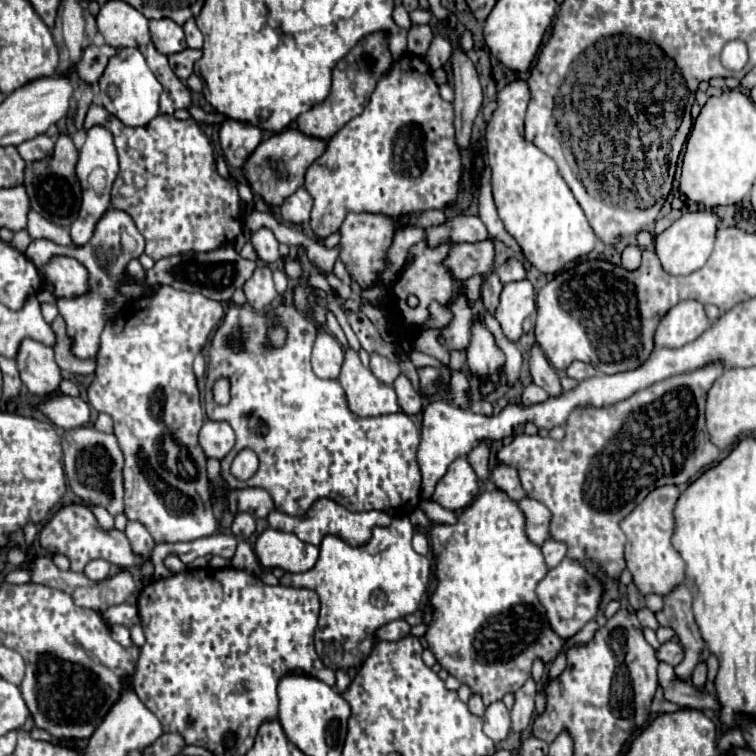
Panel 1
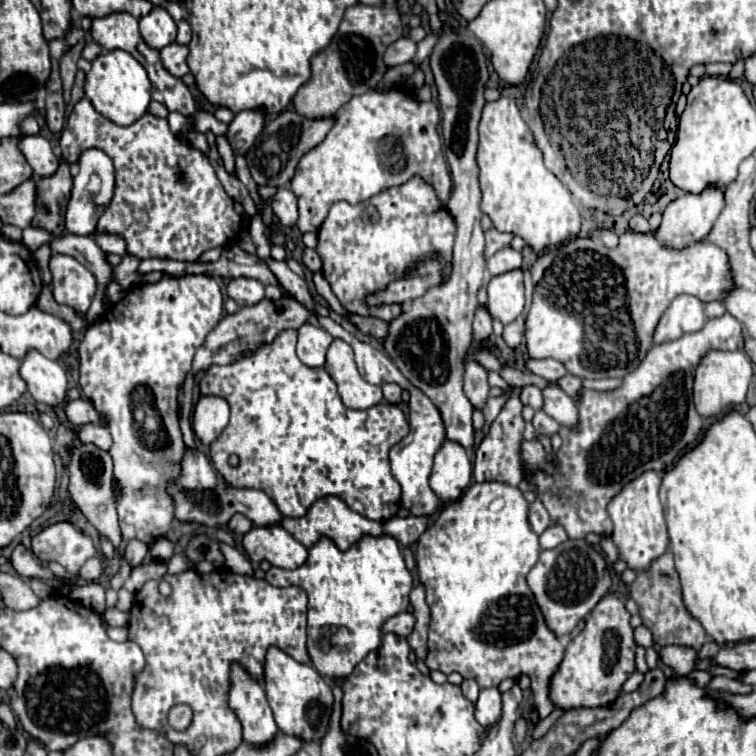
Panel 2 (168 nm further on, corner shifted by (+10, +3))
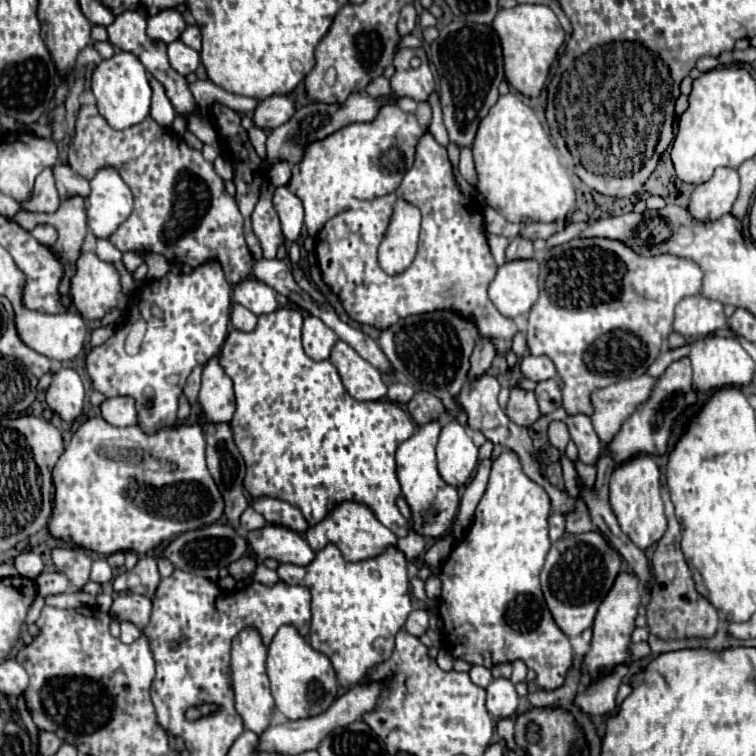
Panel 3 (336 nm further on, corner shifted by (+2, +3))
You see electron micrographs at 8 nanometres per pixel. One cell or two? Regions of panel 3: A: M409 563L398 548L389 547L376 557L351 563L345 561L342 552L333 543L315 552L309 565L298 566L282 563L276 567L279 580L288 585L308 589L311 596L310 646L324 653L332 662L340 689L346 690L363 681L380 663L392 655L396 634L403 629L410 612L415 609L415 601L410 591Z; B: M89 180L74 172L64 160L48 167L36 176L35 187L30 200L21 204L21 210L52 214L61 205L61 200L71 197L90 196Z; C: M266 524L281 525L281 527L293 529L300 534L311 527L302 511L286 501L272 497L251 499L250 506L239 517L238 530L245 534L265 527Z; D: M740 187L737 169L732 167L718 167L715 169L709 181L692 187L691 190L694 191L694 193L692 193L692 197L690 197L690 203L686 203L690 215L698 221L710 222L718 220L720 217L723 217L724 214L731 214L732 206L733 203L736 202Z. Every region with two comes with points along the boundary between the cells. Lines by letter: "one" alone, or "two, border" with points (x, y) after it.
A: one
B: two, border (53, 167), (55, 187), (61, 199)
C: two, border (250, 506), (256, 509), (265, 518), (267, 523)
D: one

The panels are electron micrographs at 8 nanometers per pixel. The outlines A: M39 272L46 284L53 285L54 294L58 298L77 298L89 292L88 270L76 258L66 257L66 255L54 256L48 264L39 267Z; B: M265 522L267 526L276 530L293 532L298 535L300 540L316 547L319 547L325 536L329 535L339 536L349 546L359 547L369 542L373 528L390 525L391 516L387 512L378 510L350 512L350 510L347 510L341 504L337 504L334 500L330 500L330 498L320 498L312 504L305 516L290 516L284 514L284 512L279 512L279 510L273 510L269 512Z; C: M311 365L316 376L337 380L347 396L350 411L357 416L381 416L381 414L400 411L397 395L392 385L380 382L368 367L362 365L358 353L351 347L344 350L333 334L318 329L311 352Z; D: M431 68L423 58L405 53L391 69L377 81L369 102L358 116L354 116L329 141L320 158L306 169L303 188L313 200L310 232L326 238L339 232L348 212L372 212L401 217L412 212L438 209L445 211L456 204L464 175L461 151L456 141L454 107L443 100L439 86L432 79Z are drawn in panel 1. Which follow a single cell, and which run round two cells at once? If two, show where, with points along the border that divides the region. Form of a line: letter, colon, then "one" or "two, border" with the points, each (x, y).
A: one
B: one
C: two, border (344, 350), (343, 361), (337, 379)
D: one

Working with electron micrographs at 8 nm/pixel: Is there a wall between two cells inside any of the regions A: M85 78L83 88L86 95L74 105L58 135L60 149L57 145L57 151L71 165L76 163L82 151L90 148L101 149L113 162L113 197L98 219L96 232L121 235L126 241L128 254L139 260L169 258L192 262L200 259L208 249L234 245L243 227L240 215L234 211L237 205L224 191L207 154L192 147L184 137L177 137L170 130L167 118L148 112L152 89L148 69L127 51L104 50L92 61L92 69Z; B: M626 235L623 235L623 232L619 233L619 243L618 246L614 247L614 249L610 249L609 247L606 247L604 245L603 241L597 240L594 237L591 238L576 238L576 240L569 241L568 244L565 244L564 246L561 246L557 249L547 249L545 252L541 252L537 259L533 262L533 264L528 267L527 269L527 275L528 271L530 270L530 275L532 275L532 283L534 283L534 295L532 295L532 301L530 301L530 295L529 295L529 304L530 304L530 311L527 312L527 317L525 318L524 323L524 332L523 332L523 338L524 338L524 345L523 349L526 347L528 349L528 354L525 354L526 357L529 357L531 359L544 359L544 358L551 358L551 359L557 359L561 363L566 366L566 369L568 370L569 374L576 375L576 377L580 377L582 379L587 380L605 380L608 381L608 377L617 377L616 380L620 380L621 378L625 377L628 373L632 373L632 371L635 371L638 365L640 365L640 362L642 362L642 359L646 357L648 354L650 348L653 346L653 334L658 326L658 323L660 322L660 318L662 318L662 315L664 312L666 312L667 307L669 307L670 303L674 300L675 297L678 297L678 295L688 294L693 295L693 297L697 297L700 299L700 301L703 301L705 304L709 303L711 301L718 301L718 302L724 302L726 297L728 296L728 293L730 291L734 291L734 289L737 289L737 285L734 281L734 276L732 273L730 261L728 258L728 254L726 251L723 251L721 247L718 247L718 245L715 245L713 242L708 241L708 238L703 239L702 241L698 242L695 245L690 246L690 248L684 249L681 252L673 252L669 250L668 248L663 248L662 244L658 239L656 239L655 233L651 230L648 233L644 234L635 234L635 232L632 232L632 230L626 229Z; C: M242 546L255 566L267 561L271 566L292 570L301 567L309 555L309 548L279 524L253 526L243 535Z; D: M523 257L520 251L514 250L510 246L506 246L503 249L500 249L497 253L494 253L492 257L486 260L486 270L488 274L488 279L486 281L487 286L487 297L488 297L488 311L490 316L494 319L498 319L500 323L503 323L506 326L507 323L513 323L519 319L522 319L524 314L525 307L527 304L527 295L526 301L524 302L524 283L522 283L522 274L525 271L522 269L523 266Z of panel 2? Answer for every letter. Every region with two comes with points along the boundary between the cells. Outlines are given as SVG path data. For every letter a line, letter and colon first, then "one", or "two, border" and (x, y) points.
A: two, border (85, 97), (103, 116), (117, 124), (130, 124), (144, 112), (147, 112)
B: one
C: one
D: two, border (521, 269), (514, 268), (488, 277)

